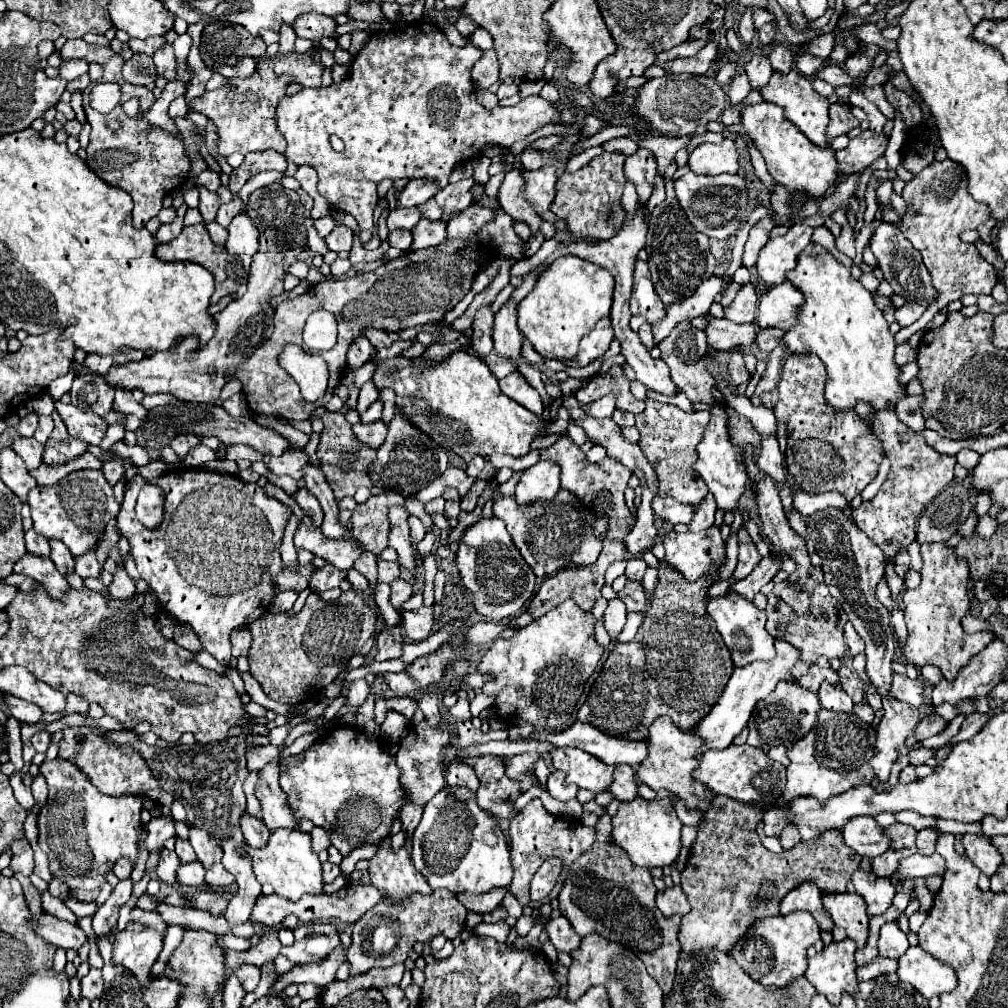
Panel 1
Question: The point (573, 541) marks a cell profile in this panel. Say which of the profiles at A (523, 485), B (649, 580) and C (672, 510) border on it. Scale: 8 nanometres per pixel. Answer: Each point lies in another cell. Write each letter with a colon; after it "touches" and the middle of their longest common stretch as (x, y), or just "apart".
A: touches (537, 501)
B: apart
C: apart

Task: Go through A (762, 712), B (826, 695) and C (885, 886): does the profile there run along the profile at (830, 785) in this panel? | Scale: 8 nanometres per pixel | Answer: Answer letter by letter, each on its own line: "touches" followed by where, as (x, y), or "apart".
A: touches (807, 731)
B: touches (835, 711)
C: apart

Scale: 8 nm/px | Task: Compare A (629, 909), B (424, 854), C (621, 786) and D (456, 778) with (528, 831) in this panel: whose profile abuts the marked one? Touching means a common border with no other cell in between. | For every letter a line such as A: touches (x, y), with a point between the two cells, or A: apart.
A: touches (584, 850)
B: touches (509, 858)
C: apart
D: apart

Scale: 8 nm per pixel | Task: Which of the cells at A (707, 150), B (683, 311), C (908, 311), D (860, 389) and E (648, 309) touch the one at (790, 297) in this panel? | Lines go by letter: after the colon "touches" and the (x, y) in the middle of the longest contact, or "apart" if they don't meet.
A: apart
B: apart
C: apart
D: touches (799, 305)
E: apart

